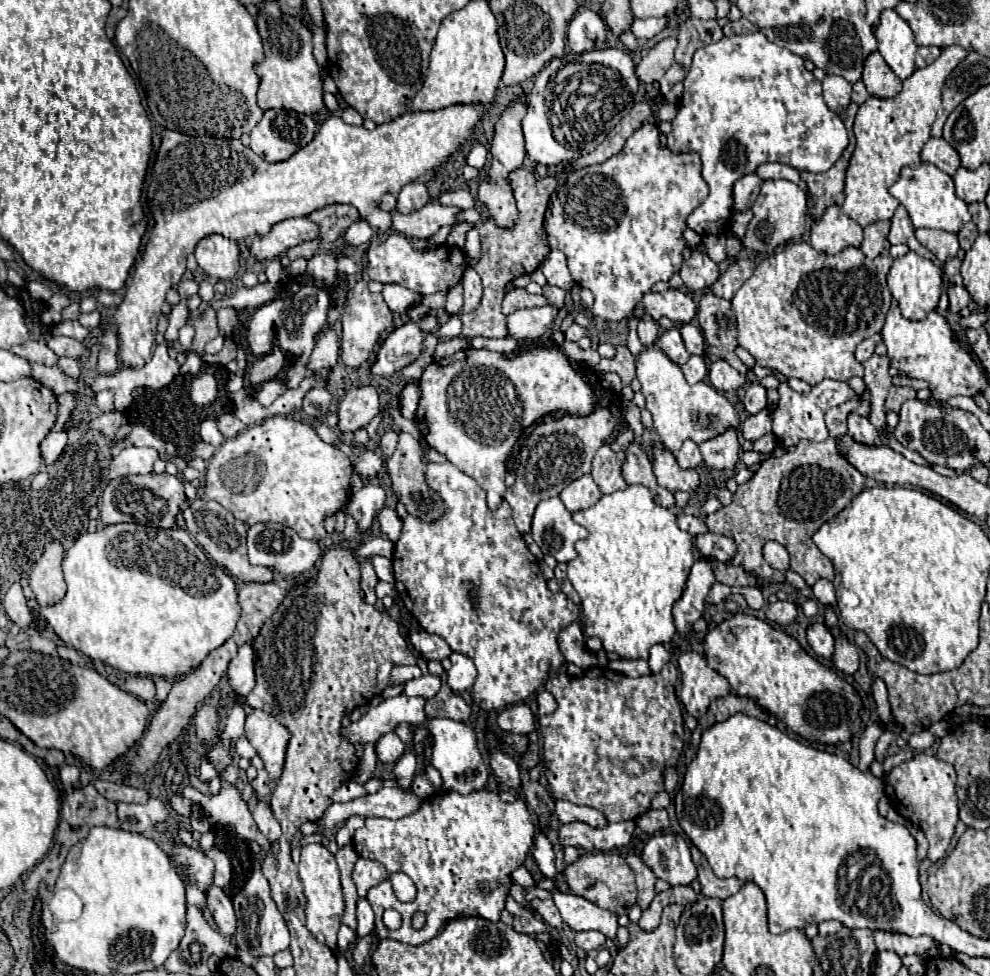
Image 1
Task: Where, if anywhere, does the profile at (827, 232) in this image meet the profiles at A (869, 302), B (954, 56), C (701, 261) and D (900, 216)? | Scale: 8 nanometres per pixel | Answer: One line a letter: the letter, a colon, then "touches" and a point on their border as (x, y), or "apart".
A: touches (831, 253)
B: touches (850, 217)
C: apart
D: apart

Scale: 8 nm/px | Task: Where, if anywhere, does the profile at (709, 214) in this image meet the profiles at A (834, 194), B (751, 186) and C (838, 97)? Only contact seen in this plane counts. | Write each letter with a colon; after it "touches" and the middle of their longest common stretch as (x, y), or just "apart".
A: touches (822, 171)
B: touches (732, 189)
C: touches (826, 103)

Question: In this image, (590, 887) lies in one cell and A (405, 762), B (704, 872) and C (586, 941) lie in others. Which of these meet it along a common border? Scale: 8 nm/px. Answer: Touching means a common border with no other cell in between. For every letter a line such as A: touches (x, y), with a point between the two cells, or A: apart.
A: apart
B: apart
C: apart

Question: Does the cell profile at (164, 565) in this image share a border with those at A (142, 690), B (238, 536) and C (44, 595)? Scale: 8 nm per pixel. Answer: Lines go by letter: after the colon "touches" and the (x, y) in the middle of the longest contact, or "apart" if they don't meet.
A: touches (139, 675)
B: touches (209, 558)
C: touches (64, 582)

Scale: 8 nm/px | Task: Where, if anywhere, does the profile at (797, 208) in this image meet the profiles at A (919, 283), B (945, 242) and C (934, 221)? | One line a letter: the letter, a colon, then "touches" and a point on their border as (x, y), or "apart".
A: apart
B: apart
C: apart

